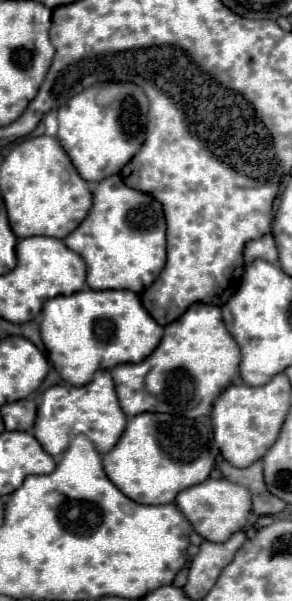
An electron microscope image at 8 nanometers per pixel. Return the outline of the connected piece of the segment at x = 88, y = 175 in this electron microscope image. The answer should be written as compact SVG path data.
M94 85L74 95L66 105L58 109L60 127L56 139L72 159L80 177L98 183L114 173L120 173L130 157L134 157L134 153L142 147L146 133L146 115L148 99L138 85Z

